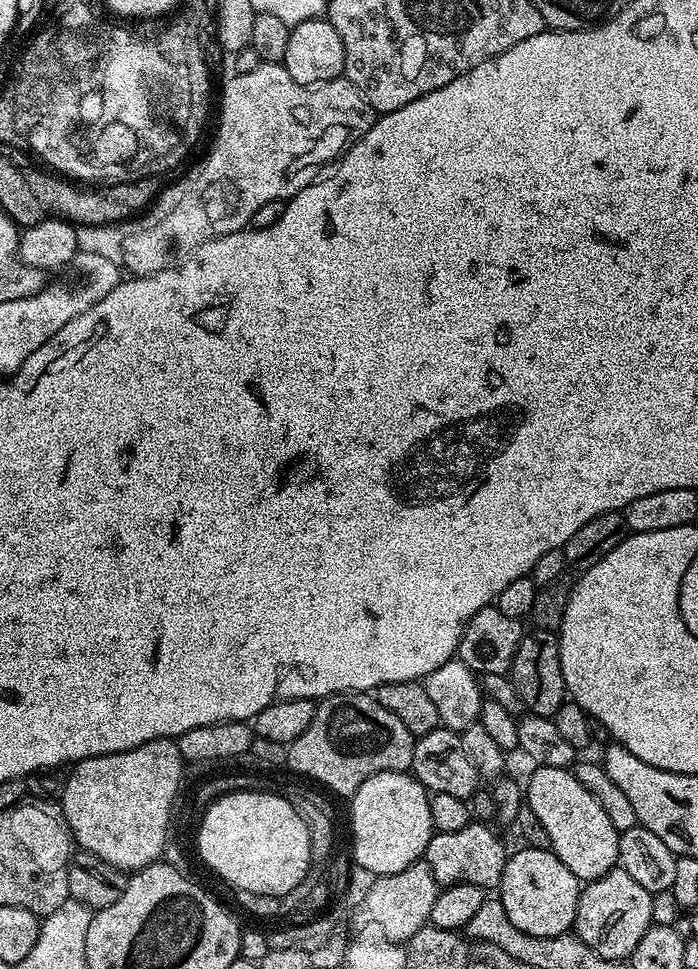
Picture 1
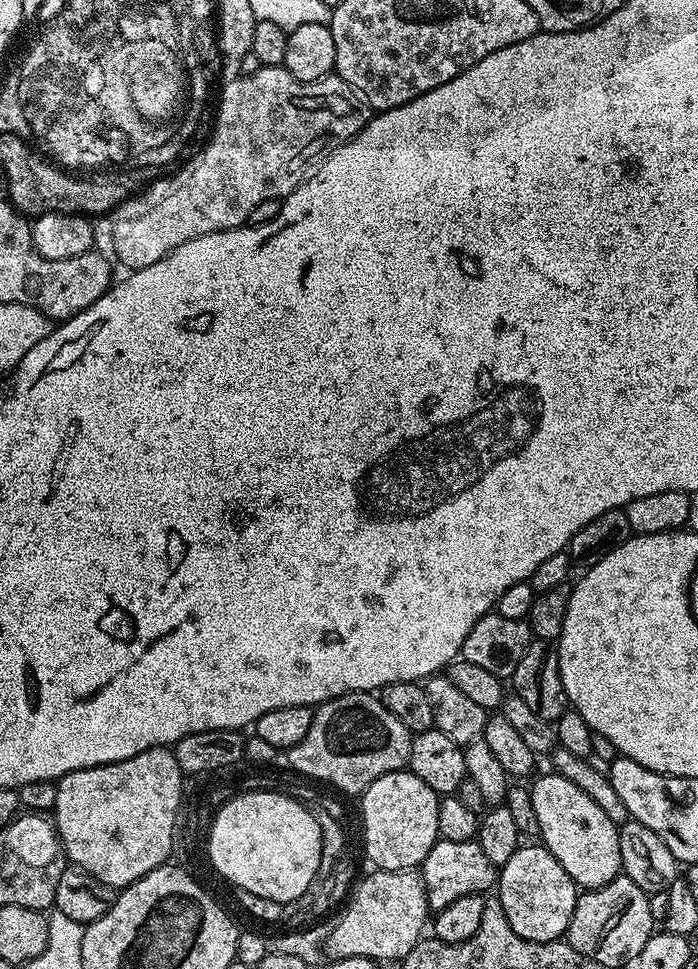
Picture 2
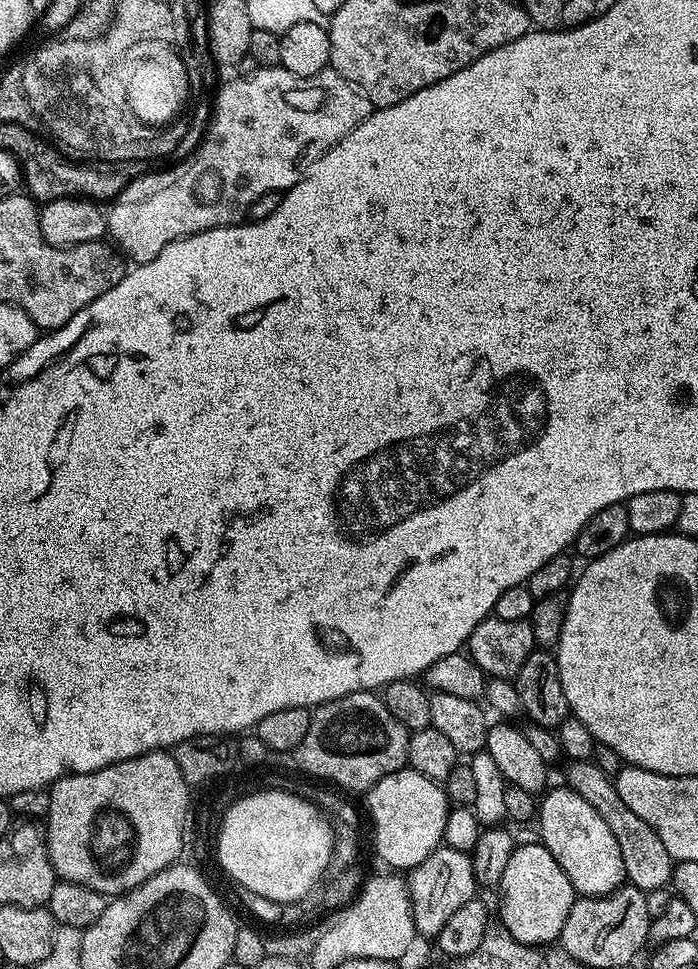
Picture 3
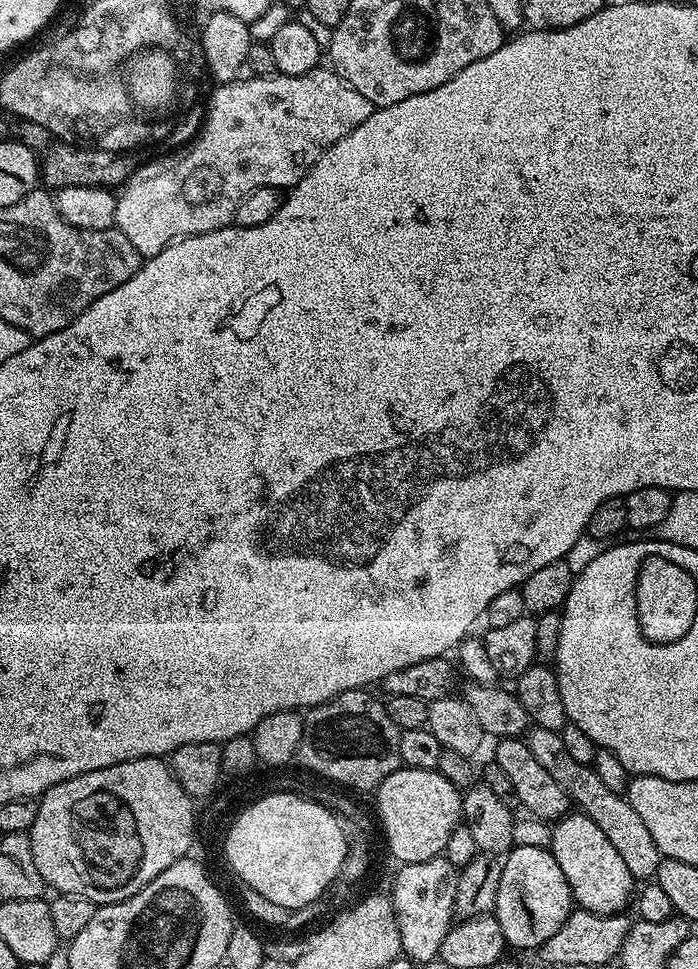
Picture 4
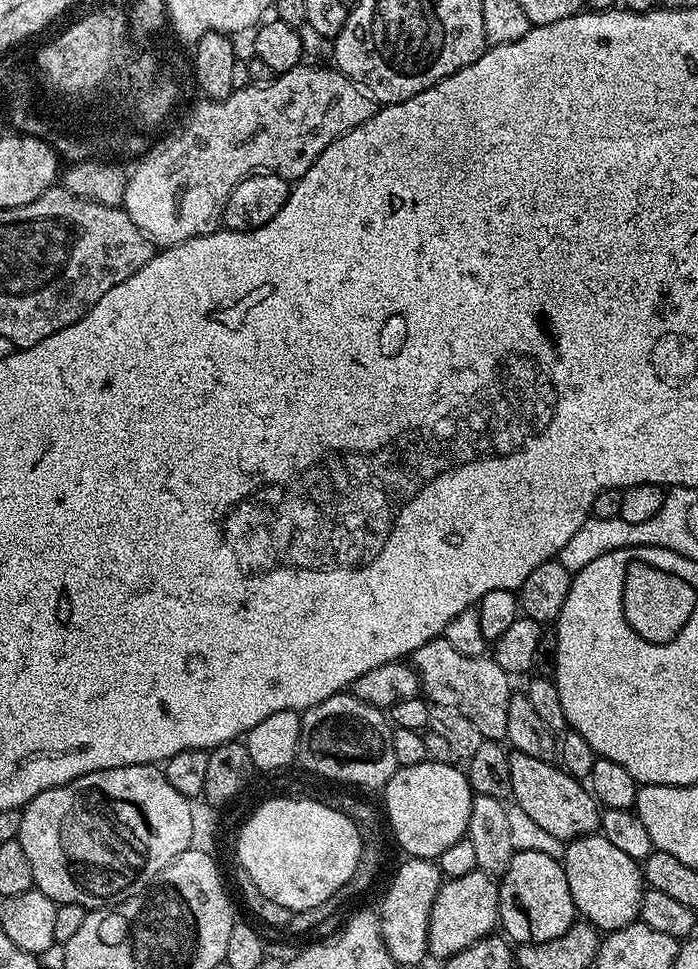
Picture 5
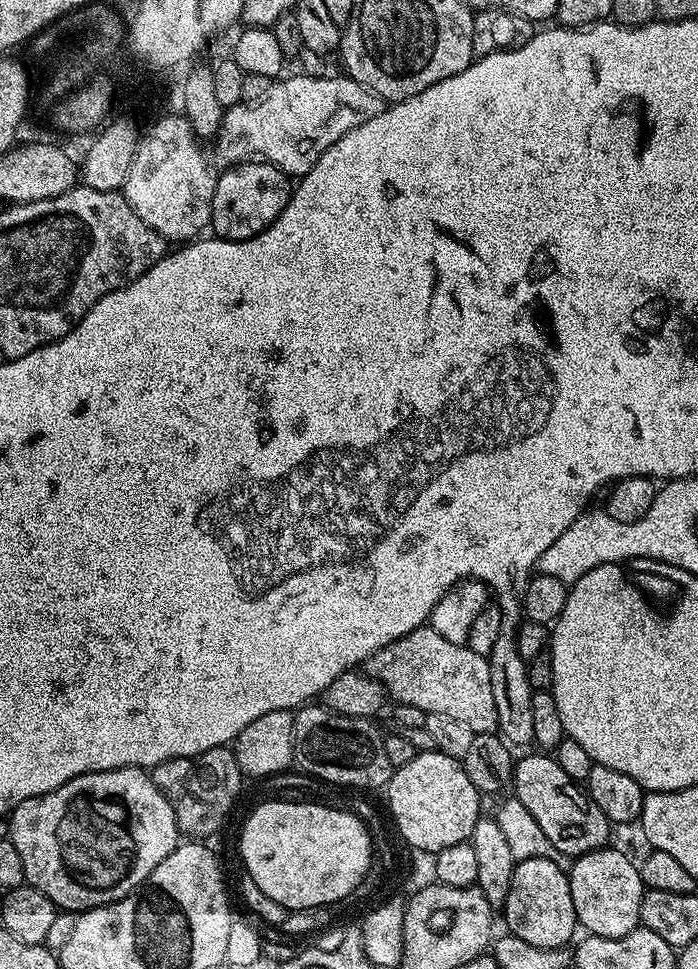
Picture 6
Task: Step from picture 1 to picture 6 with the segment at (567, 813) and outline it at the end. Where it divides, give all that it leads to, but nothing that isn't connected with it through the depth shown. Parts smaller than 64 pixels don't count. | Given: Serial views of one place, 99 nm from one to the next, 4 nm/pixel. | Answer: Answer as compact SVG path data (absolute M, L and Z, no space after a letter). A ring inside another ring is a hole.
M614 846L575 857L572 869L568 871L568 881L576 918L585 933L602 938L622 938L641 927L640 907L646 889L639 867Z

